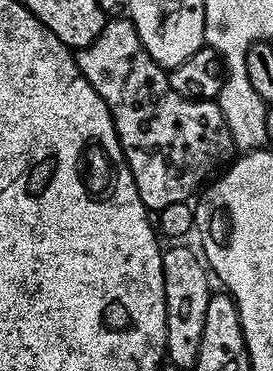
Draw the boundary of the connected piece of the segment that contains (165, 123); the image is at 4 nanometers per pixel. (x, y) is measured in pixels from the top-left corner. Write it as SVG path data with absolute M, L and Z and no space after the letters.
M111 18L102 26L96 41L81 48L76 58L80 73L84 73L92 89L96 89L104 105L108 105L126 164L140 193L140 201L144 201L144 205L151 212L157 213L168 205L185 203L191 197L197 196L200 188L207 182L206 175L213 176L235 154L234 142L217 102L208 99L185 99L180 93L176 93L170 84L169 74L149 55L128 18Z

